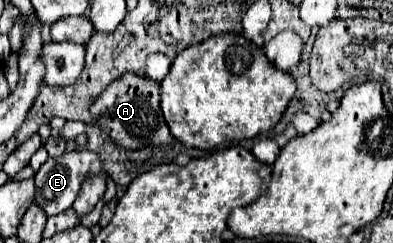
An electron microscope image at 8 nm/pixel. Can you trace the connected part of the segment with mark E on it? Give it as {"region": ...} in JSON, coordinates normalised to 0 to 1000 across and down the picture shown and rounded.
{"region":[[[176,621],[145,654],[125,654],[94,712],[89,712],[89,835],[120,877],[120,893],[135,893],[145,877],[160,877],[186,852],[186,827],[206,778],[206,753],[221,720],[242,720],[257,704],[257,654],[252,638],[232,621]]]}

